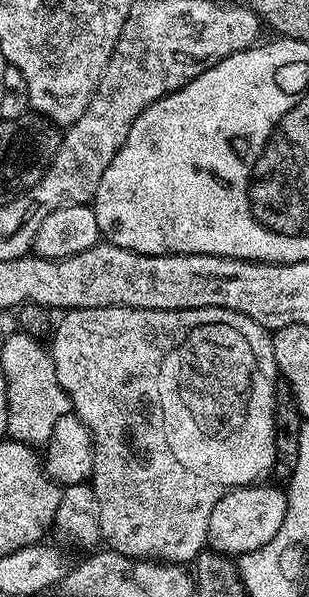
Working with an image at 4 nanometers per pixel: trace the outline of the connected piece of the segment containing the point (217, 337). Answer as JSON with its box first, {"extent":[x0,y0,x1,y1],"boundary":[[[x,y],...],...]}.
{"extent":[49,306,277,565],"boundary":[[[112,306],[110,308],[73,308],[62,313],[63,316],[53,328],[53,335],[49,340],[49,351],[55,363],[55,373],[57,382],[65,390],[68,398],[71,399],[71,412],[85,422],[85,426],[91,432],[91,437],[95,443],[95,461],[93,462],[93,474],[89,481],[91,489],[97,494],[99,503],[99,535],[102,543],[111,548],[114,552],[120,552],[126,556],[136,556],[142,560],[162,560],[169,564],[190,565],[196,556],[208,547],[207,535],[209,534],[209,514],[213,514],[213,506],[226,492],[231,492],[235,488],[250,488],[252,484],[266,481],[275,471],[275,461],[277,453],[275,450],[275,423],[273,422],[273,406],[275,405],[275,382],[277,379],[277,369],[275,367],[275,355],[273,354],[272,333],[263,328],[253,318],[245,314],[237,314],[233,310],[224,308],[190,308],[189,310],[145,310],[144,308],[120,308]]]}

